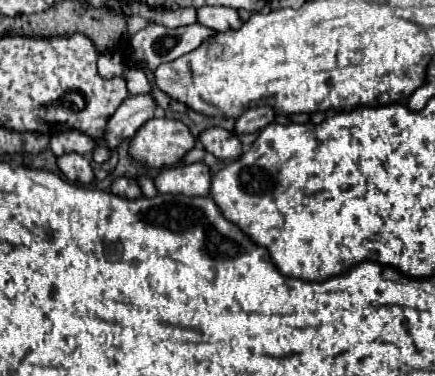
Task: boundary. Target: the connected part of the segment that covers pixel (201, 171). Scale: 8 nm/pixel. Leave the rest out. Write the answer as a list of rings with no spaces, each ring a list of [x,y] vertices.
[[[204,160],[194,164],[180,164],[166,168],[154,180],[160,194],[184,194],[184,196],[208,196],[210,194],[210,168]]]

